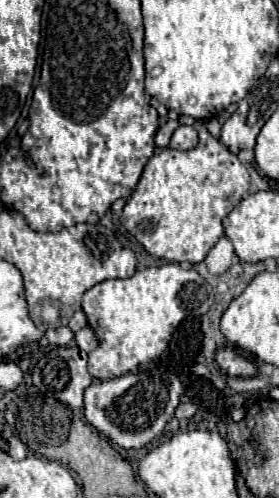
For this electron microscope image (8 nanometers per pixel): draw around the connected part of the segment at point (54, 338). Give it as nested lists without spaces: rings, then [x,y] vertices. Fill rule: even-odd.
[[[57,327],[57,329],[49,329],[45,337],[53,345],[69,345],[73,341],[73,331],[69,327]]]

